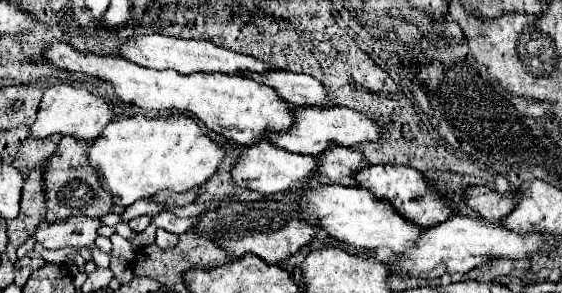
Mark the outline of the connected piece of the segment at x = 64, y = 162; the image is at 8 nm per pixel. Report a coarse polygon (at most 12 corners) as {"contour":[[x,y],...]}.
{"contour":[[62,138],[44,162],[46,220],[104,216],[112,196],[88,144]]}

